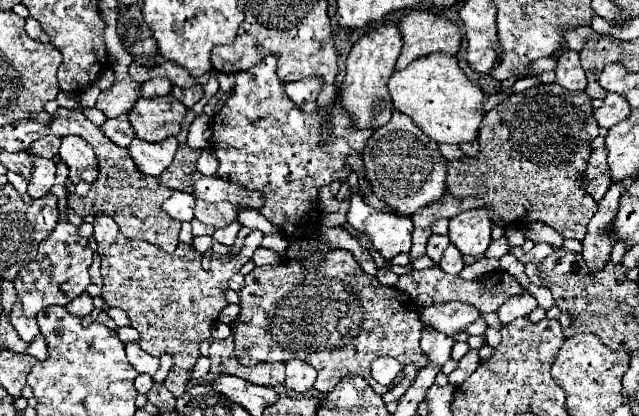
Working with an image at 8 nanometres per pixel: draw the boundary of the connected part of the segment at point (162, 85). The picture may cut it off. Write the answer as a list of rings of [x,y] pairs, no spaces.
[[[151,78],[147,82],[141,84],[141,94],[147,96],[147,98],[153,98],[153,96],[165,96],[171,92],[171,82],[167,78]]]

